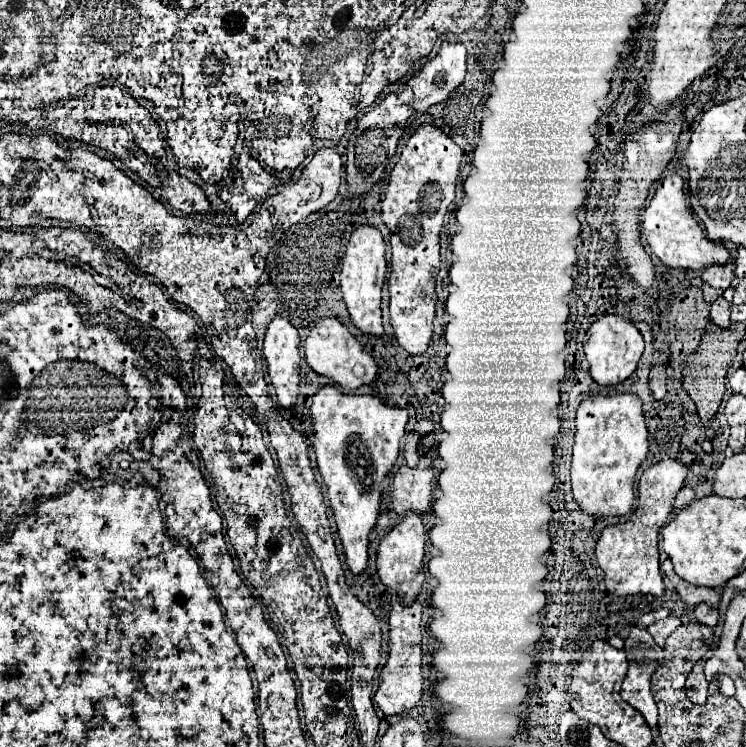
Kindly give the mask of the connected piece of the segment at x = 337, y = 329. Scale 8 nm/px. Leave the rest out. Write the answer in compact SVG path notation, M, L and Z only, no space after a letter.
M328 317L322 319L308 335L306 343L306 361L312 367L314 373L324 375L338 383L344 389L358 389L362 385L368 385L376 379L376 363L374 359L364 351L364 347L352 337L352 333L342 325L338 319Z

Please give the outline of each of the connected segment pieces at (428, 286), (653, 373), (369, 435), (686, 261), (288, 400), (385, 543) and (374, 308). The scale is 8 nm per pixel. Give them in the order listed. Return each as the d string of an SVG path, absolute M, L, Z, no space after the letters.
M420 125L400 153L382 201L382 221L390 231L392 247L392 273L388 279L390 323L400 347L410 355L424 353L432 337L436 309L434 283L440 269L440 229L454 201L460 161L462 151L446 133L432 125Z
M654 365L650 369L650 381L648 381L650 393L654 399L664 399L666 395L666 369L662 365Z
M326 385L314 395L310 413L314 423L312 447L318 471L328 489L326 493L336 517L346 563L354 575L362 575L368 565L368 535L376 527L380 513L382 481L396 465L408 411L398 407L390 409L372 395L344 395L334 385Z
M678 173L666 175L656 185L654 197L644 209L642 225L644 225L644 235L652 253L656 253L656 257L668 267L706 269L710 265L724 265L730 259L730 253L724 247L724 243L710 241L706 233L700 229L698 221L690 215L686 201L684 201L684 181Z
M274 317L264 337L264 357L276 397L284 409L292 409L298 397L300 355L298 331L284 317Z
M408 513L406 519L380 541L380 579L386 587L396 590L404 606L414 603L422 591L426 577L424 555L426 555L426 531L416 513Z
M360 225L352 233L346 255L342 259L342 273L340 273L340 289L342 289L342 297L344 297L344 303L348 307L352 323L362 333L376 335L376 337L384 335L382 309L380 309L382 283L384 283L384 277L386 277L386 257L384 257L384 253L386 253L386 245L384 245L382 233L376 227Z

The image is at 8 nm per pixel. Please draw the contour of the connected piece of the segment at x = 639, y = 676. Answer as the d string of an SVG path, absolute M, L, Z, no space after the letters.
M628 667L628 675L622 683L622 697L628 705L638 709L650 727L656 727L656 701L650 691L650 677L654 667Z

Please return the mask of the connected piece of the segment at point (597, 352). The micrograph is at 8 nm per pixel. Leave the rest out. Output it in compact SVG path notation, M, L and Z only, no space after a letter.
M604 315L590 325L584 341L584 353L590 363L590 375L598 385L618 385L634 373L644 353L642 333L628 319L616 315Z

